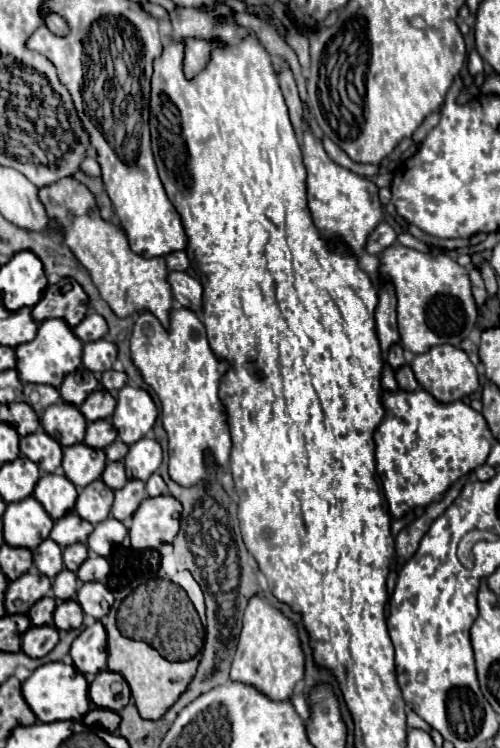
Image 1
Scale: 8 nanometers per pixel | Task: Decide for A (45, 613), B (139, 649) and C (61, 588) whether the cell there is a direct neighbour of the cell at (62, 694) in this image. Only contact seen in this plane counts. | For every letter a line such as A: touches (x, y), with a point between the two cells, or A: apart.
A: apart
B: apart
C: apart

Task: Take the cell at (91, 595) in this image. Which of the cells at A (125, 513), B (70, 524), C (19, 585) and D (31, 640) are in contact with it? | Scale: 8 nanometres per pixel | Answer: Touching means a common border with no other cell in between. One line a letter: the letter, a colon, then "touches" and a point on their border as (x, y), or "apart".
A: apart
B: apart
C: apart
D: apart

